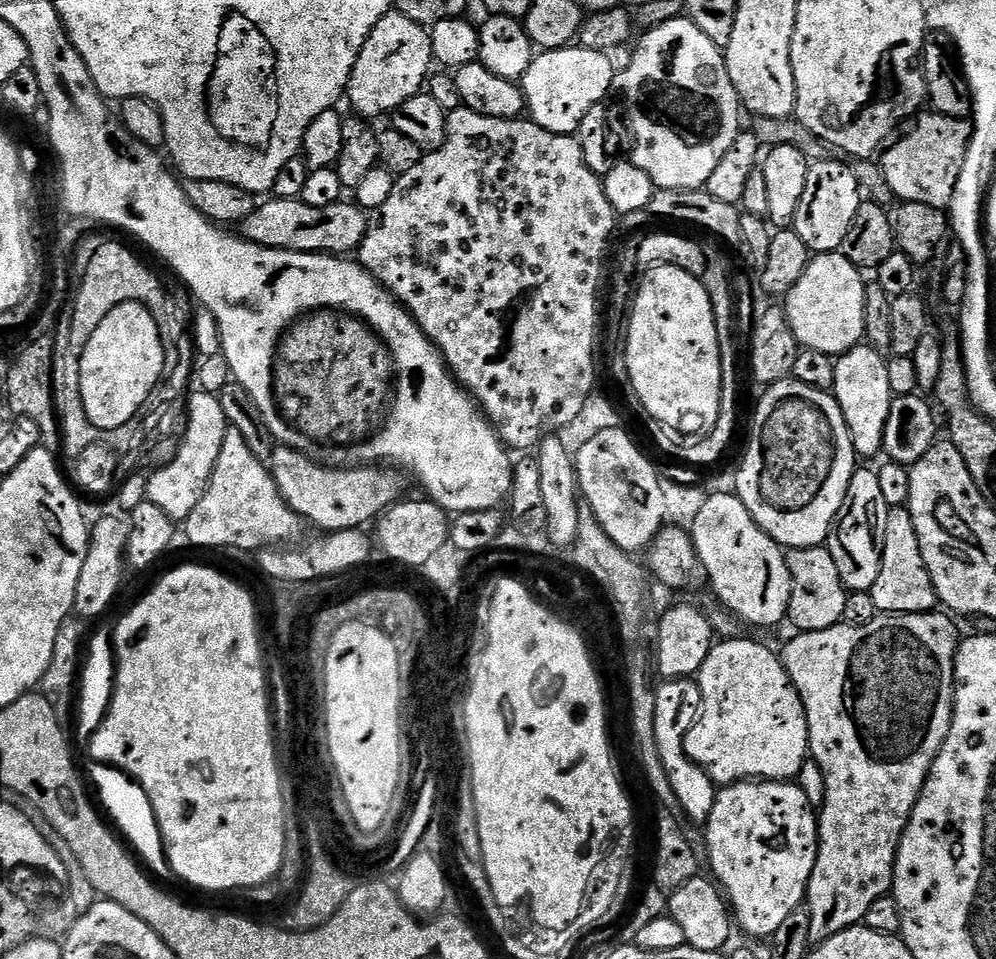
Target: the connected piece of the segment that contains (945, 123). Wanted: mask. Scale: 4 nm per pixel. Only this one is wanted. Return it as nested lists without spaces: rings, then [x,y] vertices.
[[[935,110],[920,115],[924,114],[917,118],[916,125],[892,149],[889,147],[883,153],[884,177],[897,201],[922,202],[944,210],[952,203],[956,192],[973,129],[964,118],[944,116]]]

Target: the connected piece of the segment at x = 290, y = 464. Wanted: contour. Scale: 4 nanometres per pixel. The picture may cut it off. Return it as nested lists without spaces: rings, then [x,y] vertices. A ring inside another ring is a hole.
[[[283,446],[274,448],[270,471],[284,501],[301,519],[316,524],[324,532],[340,532],[368,525],[370,520],[375,521],[385,510],[401,501],[408,486],[403,480],[405,477],[392,466],[330,468],[326,464],[317,464],[298,450]]]

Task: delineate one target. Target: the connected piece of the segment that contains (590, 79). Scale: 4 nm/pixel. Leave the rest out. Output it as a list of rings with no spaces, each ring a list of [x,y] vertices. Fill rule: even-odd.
[[[579,46],[533,55],[530,70],[526,70],[522,81],[527,115],[538,126],[559,136],[579,133],[582,118],[586,118],[590,106],[605,103],[609,99],[608,91],[613,91],[614,71],[610,57],[608,52]]]

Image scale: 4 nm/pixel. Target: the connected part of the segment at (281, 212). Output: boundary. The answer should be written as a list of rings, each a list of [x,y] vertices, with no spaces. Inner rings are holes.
[[[268,198],[257,207],[250,218],[246,218],[242,225],[242,235],[245,240],[261,244],[267,248],[281,248],[282,250],[294,250],[295,252],[323,252],[325,254],[352,254],[359,249],[360,243],[366,238],[368,230],[369,213],[355,202],[341,202],[330,206],[306,206],[302,199],[282,200]]]

